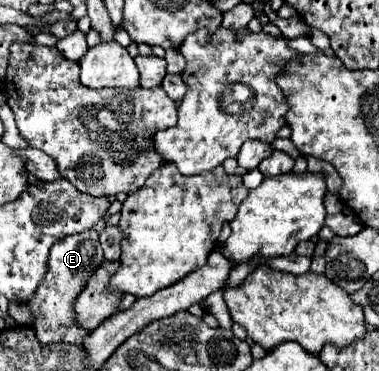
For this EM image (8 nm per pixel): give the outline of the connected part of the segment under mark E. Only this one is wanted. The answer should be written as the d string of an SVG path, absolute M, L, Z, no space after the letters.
M94 228L86 230L82 234L72 234L70 238L62 238L50 248L46 278L42 280L34 300L28 302L36 316L34 330L42 344L52 344L52 342L82 344L84 342L84 336L88 336L88 332L76 326L76 322L74 322L76 314L74 314L72 304L102 260L104 260L104 256L102 256L102 248L98 242L98 232Z

